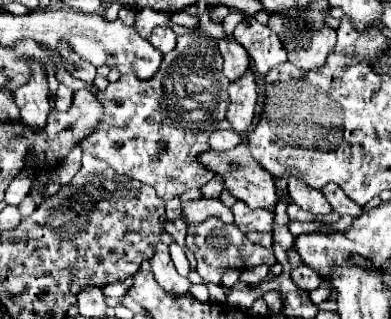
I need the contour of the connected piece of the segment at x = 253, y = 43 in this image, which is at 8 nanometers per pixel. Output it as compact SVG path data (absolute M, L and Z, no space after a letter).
M246 16L238 24L234 36L244 44L260 74L266 74L270 68L286 62L286 48L282 40L268 26L258 24L252 16Z

